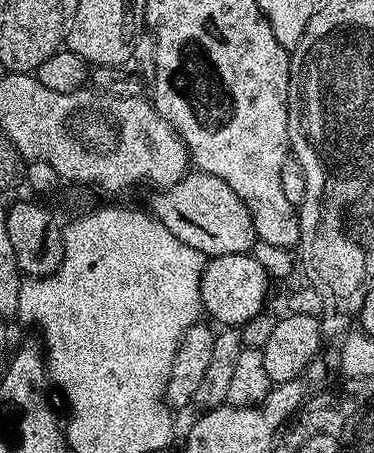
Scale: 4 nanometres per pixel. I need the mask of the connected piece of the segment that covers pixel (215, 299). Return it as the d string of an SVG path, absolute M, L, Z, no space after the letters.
M253 253L229 254L216 256L207 261L202 270L202 284L200 287L200 306L225 326L245 327L262 310L266 302L266 293L270 290L272 279L267 274L264 264L256 260Z

